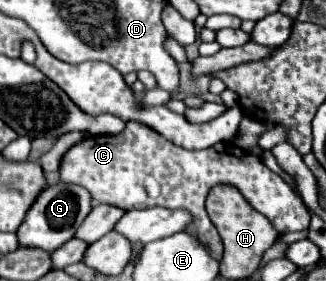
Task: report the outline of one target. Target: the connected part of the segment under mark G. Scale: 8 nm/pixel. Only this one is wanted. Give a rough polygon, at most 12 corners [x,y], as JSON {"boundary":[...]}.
{"boundary":[[44,187],[18,227],[20,245],[52,253],[92,211],[84,187]]}

